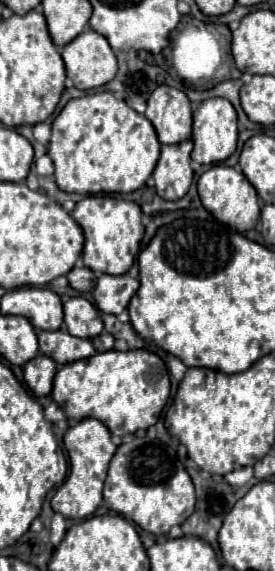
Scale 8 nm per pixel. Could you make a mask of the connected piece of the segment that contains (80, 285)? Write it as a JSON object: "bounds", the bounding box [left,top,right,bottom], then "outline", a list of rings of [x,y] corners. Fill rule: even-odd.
{"bounds":[67,266,97,292],"outline":[[[75,266],[67,274],[67,280],[69,280],[69,286],[75,288],[77,292],[89,292],[89,290],[93,290],[97,276],[87,266]]]}

